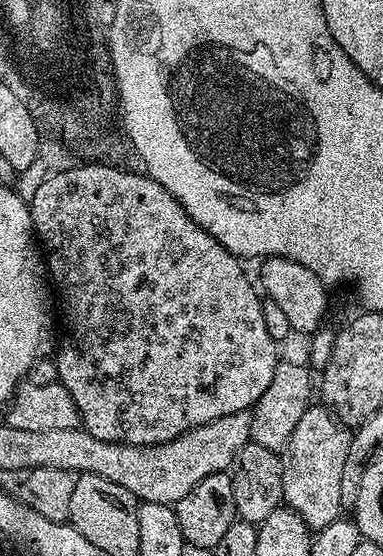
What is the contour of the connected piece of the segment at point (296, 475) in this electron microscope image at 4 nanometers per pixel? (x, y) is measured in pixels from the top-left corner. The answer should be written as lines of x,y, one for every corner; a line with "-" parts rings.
312,404
300,416
296,429
288,440
285,450
281,451
283,468
282,502
289,509
296,511
305,520
311,531
323,530
332,524
343,513
344,507
340,496
340,479
344,473
344,460
348,457
348,444
350,443
351,427
347,426
333,410
322,404

